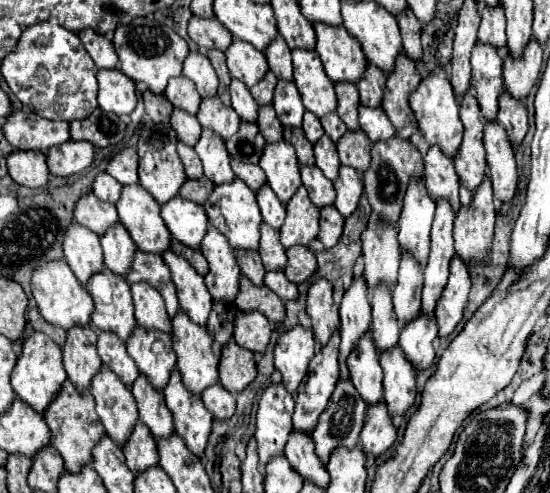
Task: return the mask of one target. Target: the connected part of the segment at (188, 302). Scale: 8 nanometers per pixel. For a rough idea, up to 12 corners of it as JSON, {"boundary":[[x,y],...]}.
{"boundary":[[168,250],[180,308],[206,328],[212,296],[204,278]]}

